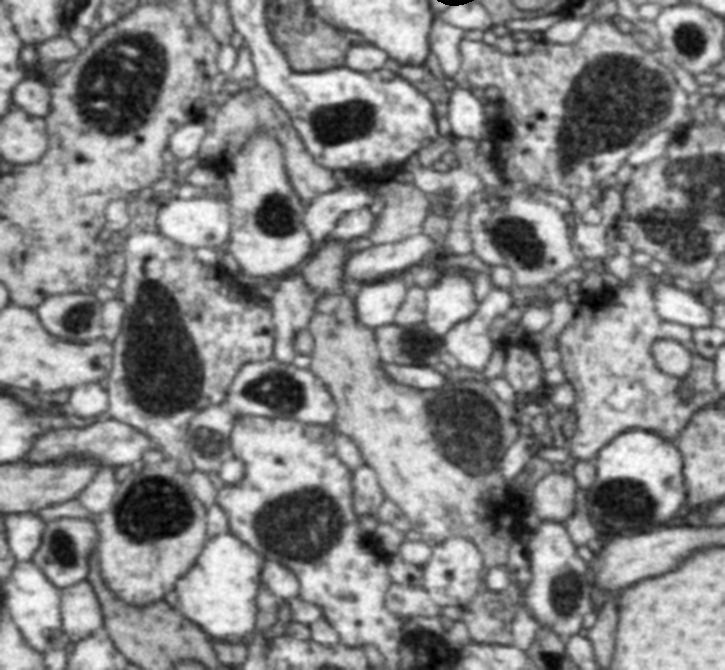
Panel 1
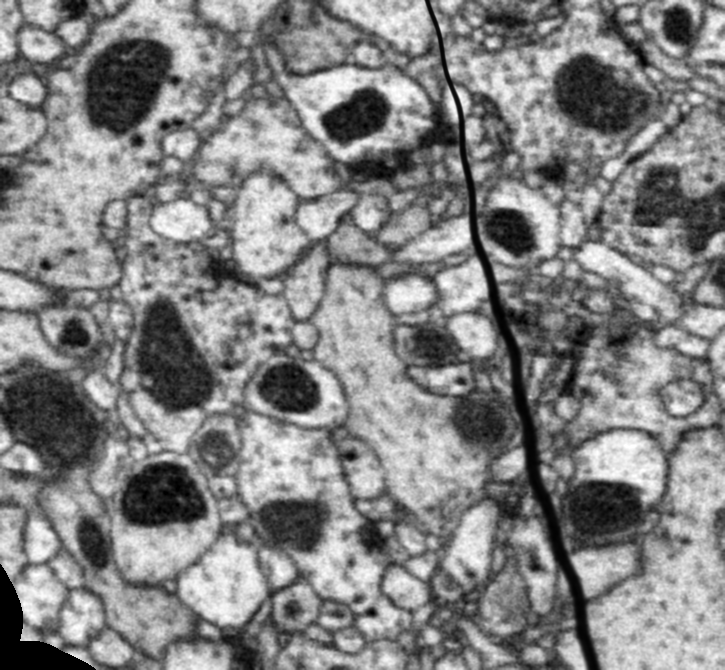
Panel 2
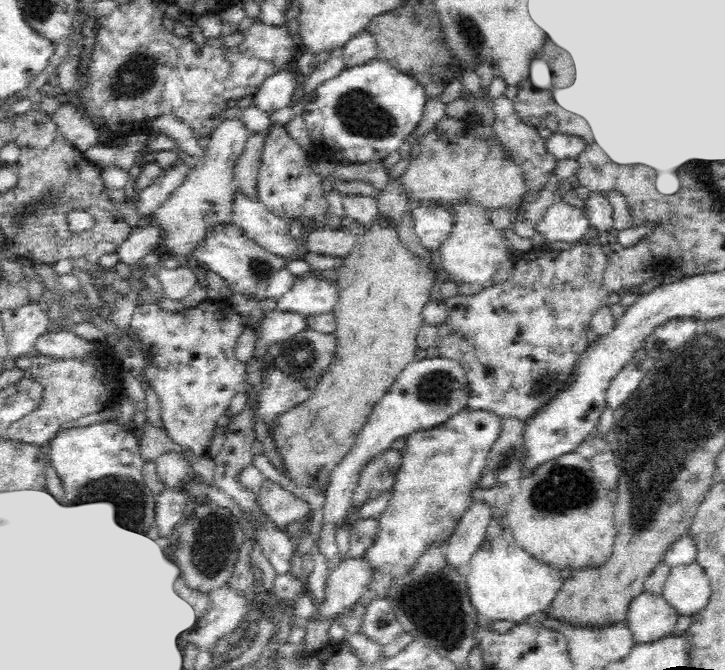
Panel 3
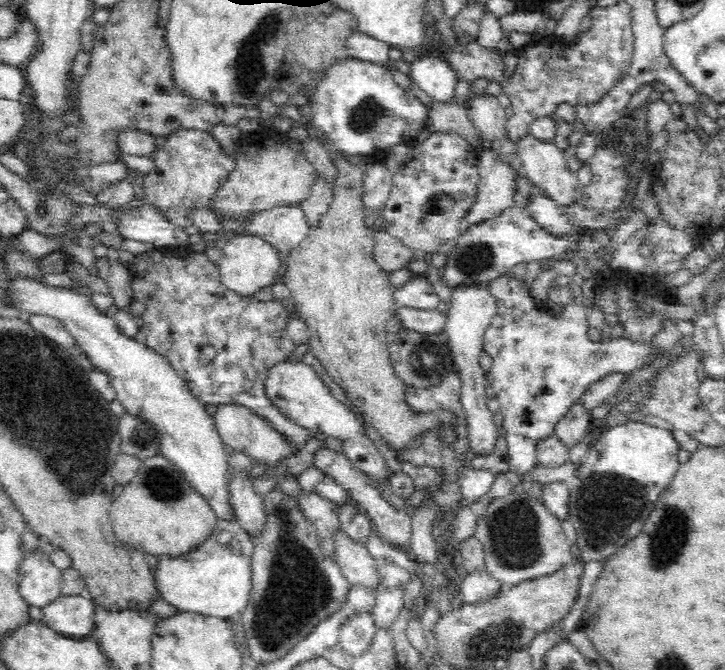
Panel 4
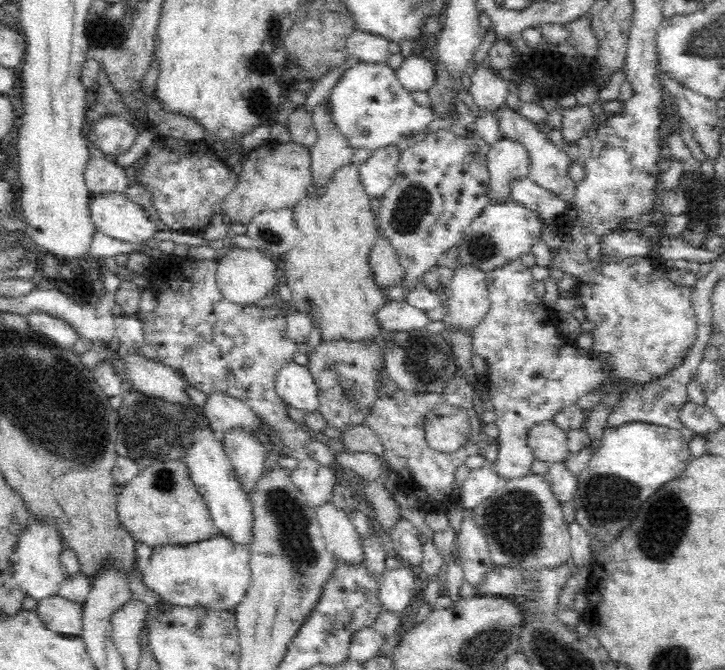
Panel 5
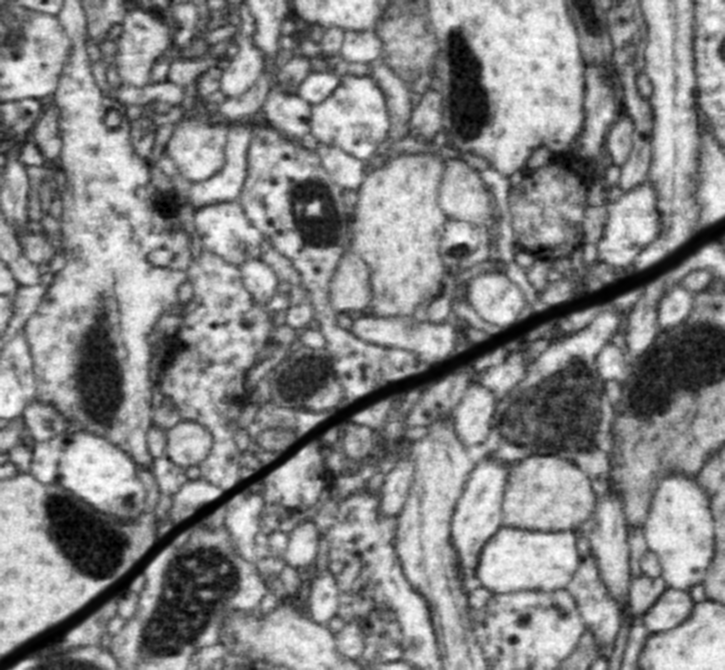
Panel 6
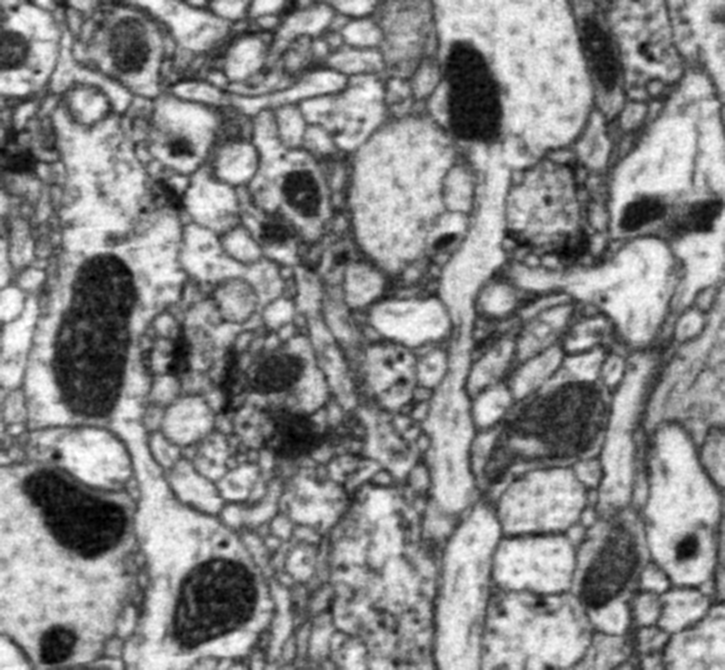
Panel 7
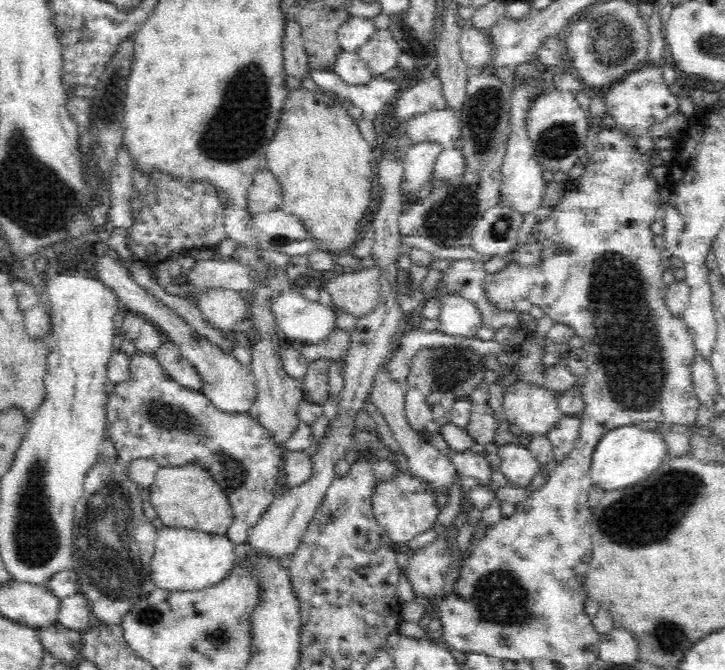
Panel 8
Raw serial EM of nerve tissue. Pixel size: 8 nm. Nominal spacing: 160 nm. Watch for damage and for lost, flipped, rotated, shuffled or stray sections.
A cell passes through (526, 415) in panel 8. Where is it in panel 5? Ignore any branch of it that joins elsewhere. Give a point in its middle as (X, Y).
(547, 441)

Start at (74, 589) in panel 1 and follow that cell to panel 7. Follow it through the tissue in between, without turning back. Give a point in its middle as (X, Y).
(683, 609)

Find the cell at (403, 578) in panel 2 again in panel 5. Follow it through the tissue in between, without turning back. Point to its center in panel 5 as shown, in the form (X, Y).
(340, 540)

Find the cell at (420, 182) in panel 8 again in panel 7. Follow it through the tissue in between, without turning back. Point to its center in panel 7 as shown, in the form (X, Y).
(291, 126)

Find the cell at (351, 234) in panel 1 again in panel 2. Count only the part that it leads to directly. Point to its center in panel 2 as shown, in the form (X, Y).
(369, 213)

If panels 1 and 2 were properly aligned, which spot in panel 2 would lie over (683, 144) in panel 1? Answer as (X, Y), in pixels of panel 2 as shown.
(676, 146)

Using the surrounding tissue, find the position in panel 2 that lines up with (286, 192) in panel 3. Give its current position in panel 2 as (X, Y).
(447, 190)

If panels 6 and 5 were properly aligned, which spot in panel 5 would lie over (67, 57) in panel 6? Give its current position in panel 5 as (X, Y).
(659, 54)

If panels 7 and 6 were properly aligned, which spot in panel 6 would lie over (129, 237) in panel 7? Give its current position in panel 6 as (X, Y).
(133, 244)

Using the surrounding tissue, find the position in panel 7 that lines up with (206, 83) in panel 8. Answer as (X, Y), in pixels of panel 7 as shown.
(518, 83)

